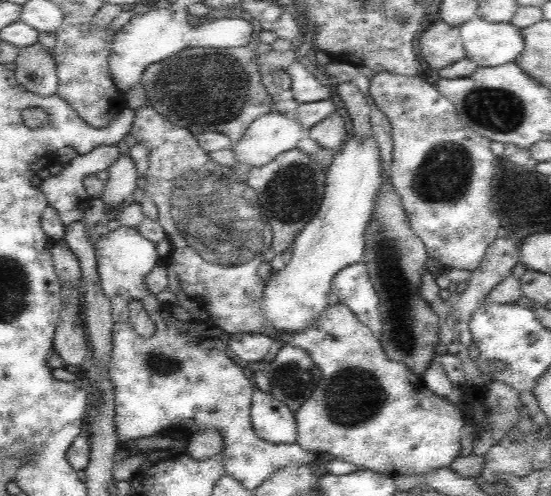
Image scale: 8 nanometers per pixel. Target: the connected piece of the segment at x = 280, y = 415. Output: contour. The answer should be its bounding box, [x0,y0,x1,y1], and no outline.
[250,387,297,443]

